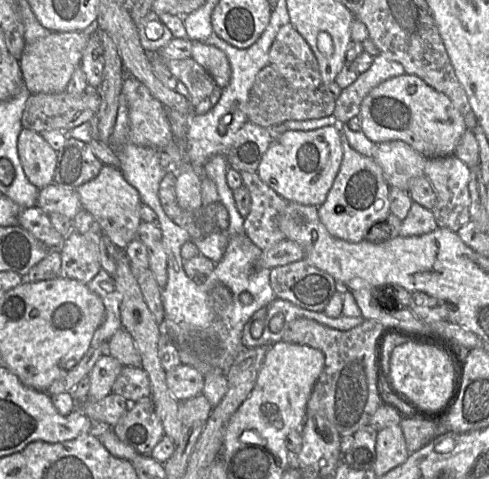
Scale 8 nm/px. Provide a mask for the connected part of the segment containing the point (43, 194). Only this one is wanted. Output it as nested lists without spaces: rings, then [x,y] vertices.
[[[50,184],[39,191],[37,207],[47,215],[57,212],[73,220],[82,209],[80,197],[74,188]]]

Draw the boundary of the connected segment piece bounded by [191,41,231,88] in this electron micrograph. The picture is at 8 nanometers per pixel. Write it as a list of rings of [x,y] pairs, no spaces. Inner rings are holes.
[[[193,41],[191,58],[205,68],[221,88],[229,84],[231,66],[221,49],[204,41]]]

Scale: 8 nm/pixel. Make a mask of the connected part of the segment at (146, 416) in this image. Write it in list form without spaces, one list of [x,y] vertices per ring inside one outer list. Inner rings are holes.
[[[151,397],[131,403],[130,409],[112,430],[122,443],[140,455],[150,455],[164,436],[164,429]]]

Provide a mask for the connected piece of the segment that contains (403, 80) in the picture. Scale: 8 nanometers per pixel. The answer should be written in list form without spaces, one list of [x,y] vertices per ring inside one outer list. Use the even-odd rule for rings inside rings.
[[[403,74],[385,80],[372,89],[360,106],[361,131],[372,142],[399,140],[425,158],[454,154],[462,135],[467,130],[462,115],[451,100],[436,91],[416,75]]]

